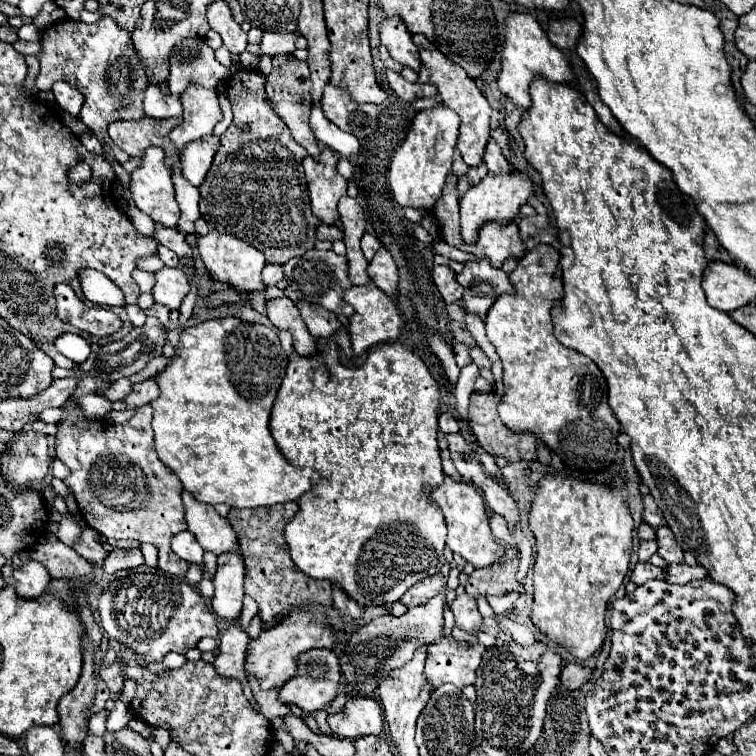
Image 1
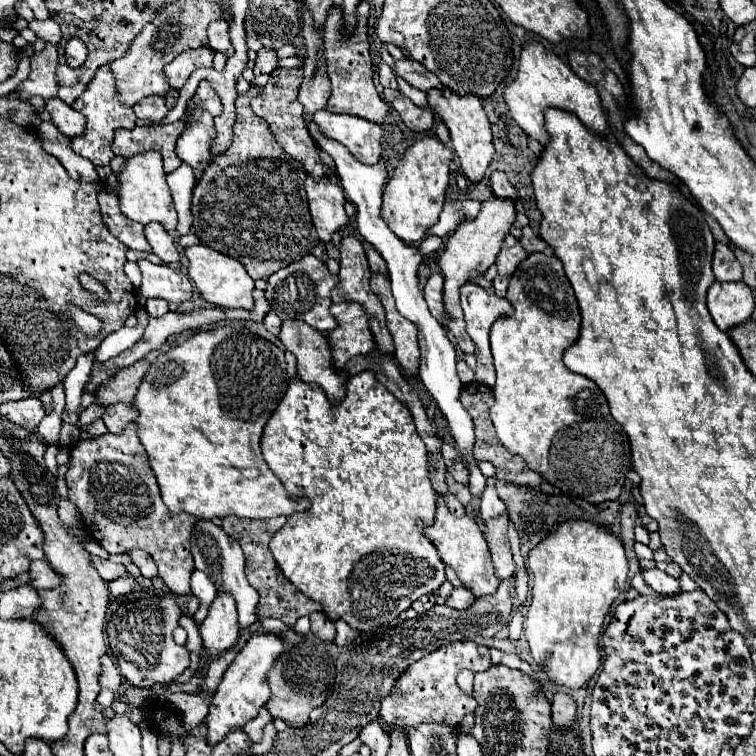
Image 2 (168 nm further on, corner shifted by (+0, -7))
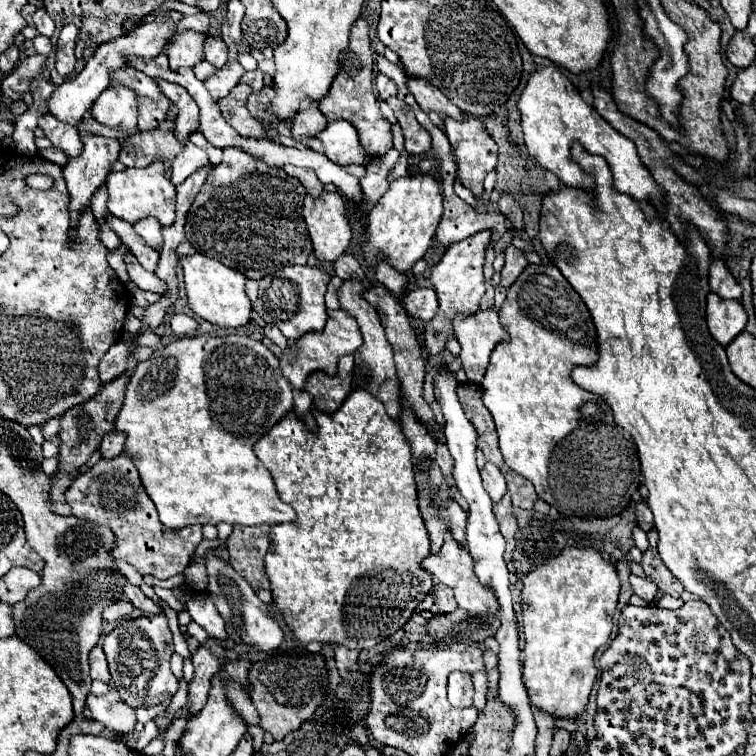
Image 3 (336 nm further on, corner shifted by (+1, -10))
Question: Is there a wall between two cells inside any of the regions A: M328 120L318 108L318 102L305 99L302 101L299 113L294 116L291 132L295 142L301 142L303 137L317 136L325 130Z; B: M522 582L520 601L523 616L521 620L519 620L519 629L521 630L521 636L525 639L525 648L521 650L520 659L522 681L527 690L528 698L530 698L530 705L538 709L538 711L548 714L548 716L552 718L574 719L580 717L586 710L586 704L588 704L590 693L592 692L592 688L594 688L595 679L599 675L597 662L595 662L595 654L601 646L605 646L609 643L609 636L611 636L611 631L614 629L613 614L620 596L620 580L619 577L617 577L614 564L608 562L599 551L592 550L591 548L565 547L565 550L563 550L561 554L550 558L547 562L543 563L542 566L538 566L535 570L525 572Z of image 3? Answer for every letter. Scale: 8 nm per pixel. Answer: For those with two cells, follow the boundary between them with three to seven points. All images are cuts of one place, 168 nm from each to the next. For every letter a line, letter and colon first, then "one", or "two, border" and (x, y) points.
A: one
B: one

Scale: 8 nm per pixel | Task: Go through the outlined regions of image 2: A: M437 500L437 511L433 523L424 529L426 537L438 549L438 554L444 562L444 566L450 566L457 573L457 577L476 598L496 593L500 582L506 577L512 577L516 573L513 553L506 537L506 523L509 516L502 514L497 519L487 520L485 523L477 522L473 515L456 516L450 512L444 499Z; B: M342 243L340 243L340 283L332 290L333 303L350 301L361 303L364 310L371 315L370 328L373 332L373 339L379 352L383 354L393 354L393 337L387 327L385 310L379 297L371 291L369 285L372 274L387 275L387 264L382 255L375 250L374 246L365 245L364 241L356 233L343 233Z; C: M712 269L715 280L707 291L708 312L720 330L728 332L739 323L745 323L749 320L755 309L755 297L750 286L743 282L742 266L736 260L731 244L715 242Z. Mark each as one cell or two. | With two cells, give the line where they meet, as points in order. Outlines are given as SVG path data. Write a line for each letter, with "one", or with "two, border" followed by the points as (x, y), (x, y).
A: two, border (482, 523), (483, 537), (490, 553), (495, 574), (500, 580)
B: two, border (366, 245), (364, 254), (368, 267), (373, 273)
C: two, border (714, 280), (728, 281), (742, 280)

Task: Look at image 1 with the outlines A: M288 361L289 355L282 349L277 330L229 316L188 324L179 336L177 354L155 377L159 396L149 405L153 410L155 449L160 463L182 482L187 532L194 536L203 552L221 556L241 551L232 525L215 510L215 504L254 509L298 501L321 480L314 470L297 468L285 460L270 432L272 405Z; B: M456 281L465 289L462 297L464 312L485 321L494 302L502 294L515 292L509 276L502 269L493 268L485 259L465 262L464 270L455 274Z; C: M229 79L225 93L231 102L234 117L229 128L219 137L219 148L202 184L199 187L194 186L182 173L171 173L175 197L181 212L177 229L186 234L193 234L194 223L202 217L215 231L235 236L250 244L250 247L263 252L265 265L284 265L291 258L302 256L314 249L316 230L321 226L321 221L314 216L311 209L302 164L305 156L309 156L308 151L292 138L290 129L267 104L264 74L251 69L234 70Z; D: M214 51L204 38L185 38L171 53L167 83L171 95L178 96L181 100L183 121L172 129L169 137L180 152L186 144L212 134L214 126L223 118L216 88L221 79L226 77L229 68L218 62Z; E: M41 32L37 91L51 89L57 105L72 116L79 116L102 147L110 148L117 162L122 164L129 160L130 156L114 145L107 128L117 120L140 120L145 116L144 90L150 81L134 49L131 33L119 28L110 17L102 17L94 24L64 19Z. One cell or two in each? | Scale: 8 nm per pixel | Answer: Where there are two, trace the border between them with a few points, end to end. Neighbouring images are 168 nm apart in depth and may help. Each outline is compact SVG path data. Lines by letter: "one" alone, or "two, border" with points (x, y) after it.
A: two, border (183, 490), (185, 489), (199, 502), (213, 506)
B: one
C: two, border (199, 187), (198, 210), (201, 216)
D: two, border (215, 89), (192, 81), (181, 92), (179, 97)
E: two, border (51, 88), (57, 80), (67, 81), (73, 85), (84, 98), (78, 113), (79, 115)

